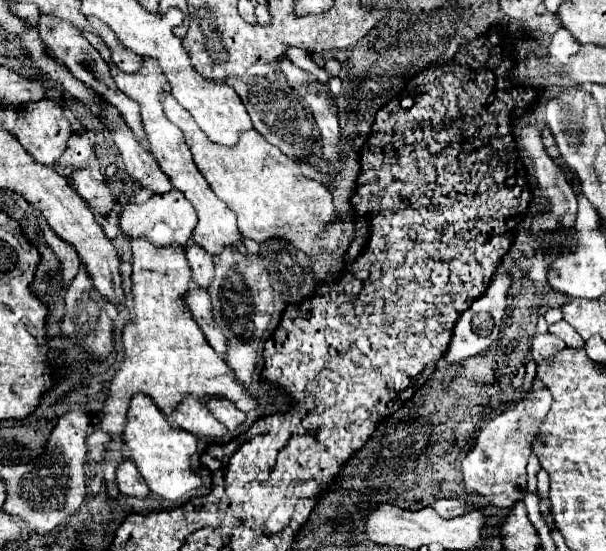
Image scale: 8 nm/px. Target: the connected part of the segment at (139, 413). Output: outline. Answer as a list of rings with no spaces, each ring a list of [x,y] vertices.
[[[146,394],[132,396],[126,426],[122,432],[122,442],[128,446],[130,456],[138,466],[138,472],[146,480],[148,488],[160,494],[162,498],[174,502],[188,490],[202,486],[202,480],[196,476],[190,464],[190,456],[196,452],[196,436],[186,430],[174,428],[162,414],[162,410],[158,410],[158,406],[152,402],[150,396]]]

